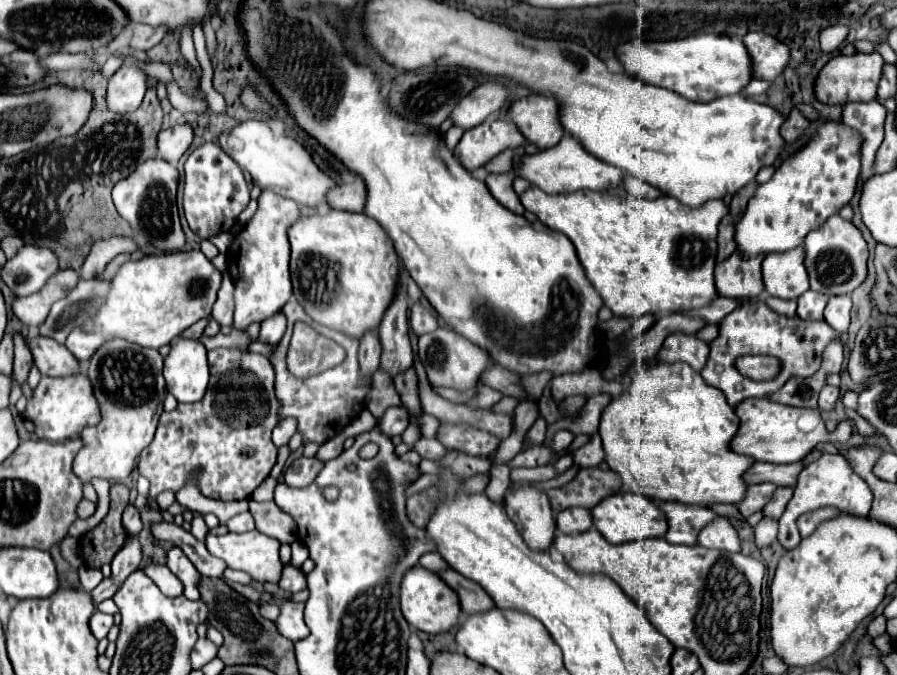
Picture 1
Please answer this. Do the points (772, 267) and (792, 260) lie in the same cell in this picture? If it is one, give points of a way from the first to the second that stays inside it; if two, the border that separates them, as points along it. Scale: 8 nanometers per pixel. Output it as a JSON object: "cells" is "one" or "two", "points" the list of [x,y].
{"cells":"one","points":[[782,267]]}

